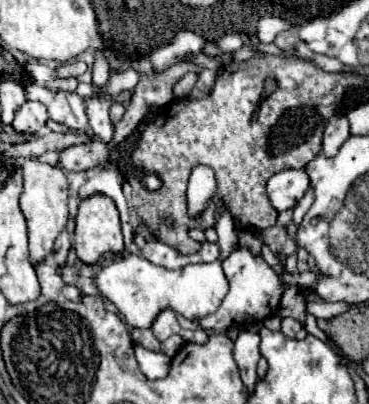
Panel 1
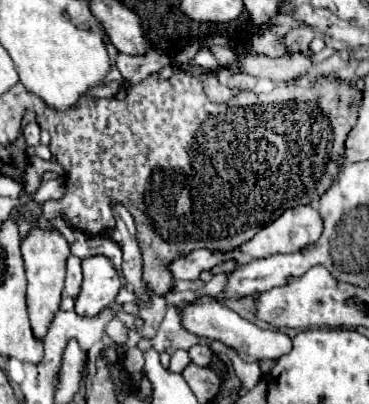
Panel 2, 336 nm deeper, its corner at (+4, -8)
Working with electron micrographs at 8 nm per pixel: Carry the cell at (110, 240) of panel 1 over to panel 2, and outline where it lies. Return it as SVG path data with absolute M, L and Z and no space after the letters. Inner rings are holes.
M89 256L83 260L83 284L75 300L75 312L95 316L107 308L121 288L121 276L107 256Z

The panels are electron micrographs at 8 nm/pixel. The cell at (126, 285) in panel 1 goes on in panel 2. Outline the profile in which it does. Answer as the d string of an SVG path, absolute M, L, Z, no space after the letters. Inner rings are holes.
M201 296L193 302L187 302L183 308L179 308L179 314L181 314L181 324L187 332L209 338L209 340L217 340L235 348L246 362L278 359L292 349L292 339L285 333L258 328L255 324L244 320L237 312L233 312L231 308L227 308L225 304L221 304L213 296Z

